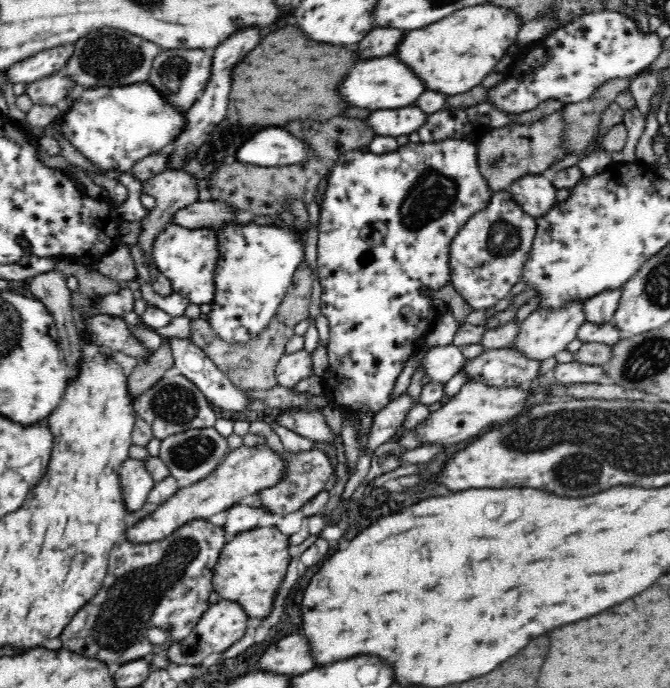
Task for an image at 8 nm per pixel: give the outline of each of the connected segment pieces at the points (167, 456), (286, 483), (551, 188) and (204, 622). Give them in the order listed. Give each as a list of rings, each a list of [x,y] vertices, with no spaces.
[[[210,427],[186,430],[161,440],[159,457],[170,470],[171,477],[178,482],[179,489],[182,489],[206,480],[210,474],[214,474],[218,465],[231,450],[226,437],[214,427]]]
[[[313,448],[310,451],[300,452],[286,456],[288,458],[288,470],[286,476],[274,486],[266,488],[260,492],[260,504],[267,508],[267,512],[272,514],[290,514],[300,510],[308,500],[316,496],[318,492],[325,490],[326,483],[334,478],[335,468],[332,466],[332,460],[328,452],[321,449]]]
[[[549,174],[524,175],[508,188],[514,202],[535,219],[544,216],[558,203],[557,190]]]
[[[220,600],[210,604],[208,610],[204,612],[202,618],[196,623],[193,631],[180,643],[172,643],[168,647],[168,658],[174,664],[194,664],[201,665],[206,656],[214,653],[224,653],[236,640],[244,636],[246,630],[246,613],[237,603]]]

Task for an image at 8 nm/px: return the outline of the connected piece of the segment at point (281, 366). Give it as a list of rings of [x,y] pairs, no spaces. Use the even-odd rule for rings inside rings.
[[[304,349],[292,354],[283,354],[274,372],[276,384],[287,389],[295,388],[300,380],[312,374],[312,357]]]

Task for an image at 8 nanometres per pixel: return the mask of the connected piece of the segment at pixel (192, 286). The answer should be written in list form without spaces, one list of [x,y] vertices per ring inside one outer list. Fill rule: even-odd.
[[[174,222],[154,238],[152,261],[158,271],[170,281],[174,293],[188,297],[191,305],[212,303],[215,293],[214,273],[219,260],[219,242],[209,228],[186,228]]]

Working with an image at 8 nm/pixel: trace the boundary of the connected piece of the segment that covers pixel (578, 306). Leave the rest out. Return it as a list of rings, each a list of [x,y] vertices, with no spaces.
[[[570,300],[560,308],[538,308],[521,322],[513,348],[521,350],[528,358],[546,360],[558,352],[566,350],[568,344],[577,338],[579,328],[587,321],[586,300]]]

